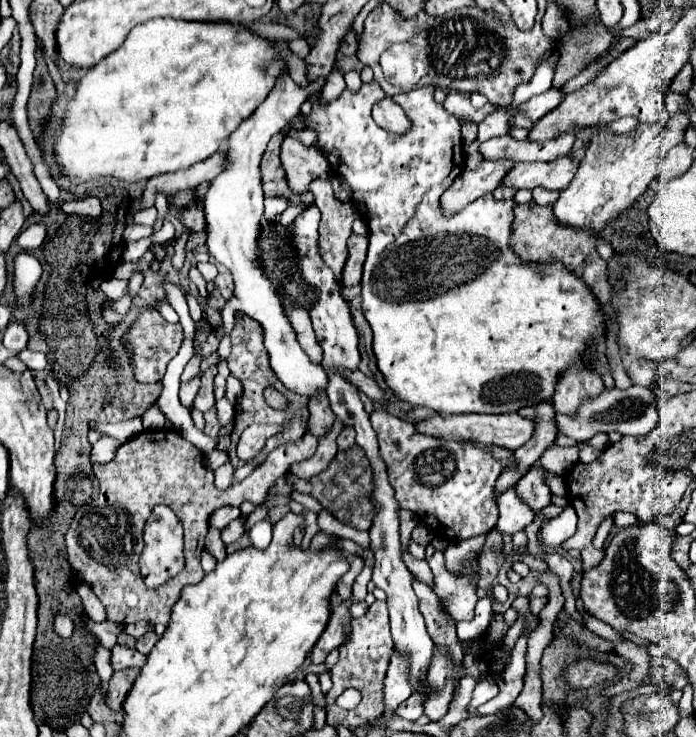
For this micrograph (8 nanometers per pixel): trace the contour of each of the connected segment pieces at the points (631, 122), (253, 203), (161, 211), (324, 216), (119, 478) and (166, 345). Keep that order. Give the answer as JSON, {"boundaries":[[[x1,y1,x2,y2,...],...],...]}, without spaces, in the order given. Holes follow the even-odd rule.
{"boundaries":[[[627,116,612,123,608,124,609,129,611,131,615,131,615,133,629,133,629,131,633,131,635,127,638,125,638,120,634,117]],[[283,75,279,79,279,85,267,95,267,99,255,109,255,113,231,133,231,137,225,141,225,159,227,163,223,165,223,171,215,175,209,181,209,189,205,193,205,233,207,233,207,247,211,257,225,265,233,273,235,281,235,291,233,299,227,301,223,307,223,329,221,333,211,333,209,339,201,345,201,357,211,355,217,351,217,345,224,335,229,335,235,324,235,311,245,311,249,317,259,321,263,325,265,333,265,345,271,357,271,367,277,373,277,377,293,391,303,393,303,395,315,395,317,389,327,387,327,375,321,365,313,365,309,357,303,353,301,345,295,339,295,331,287,317,283,315,281,301,275,293,275,287,271,281,267,281,267,275,263,273,259,259,257,259,257,235,259,235,259,225,263,217,263,185,261,185,261,155,267,147,267,141,279,133,291,117,299,113,299,107,305,103,305,99,311,93,319,91,326,83,325,78,318,78,307,87,301,89,295,85,295,81,289,75]],[[158,193,156,195,155,208,158,211,158,219,157,223,153,225,153,229,155,229,155,231,159,231,159,227,161,227,161,221,164,220,165,214,169,208,167,198,162,193]],[[311,183,309,191,315,195,315,205,321,211,319,223,319,247,325,263,341,283,343,267,349,259,347,239,351,237,351,223,359,217,351,203,343,203,335,197,331,183]],[[141,431,137,437,117,447,113,461,105,465,93,465,99,481,99,495,83,513,77,513,65,535,69,563,75,571,81,571,85,583,101,599,107,609,107,617,119,625,137,621,149,621,153,625,167,625,171,605,179,599,185,585,199,583,203,579,201,553,205,549,205,535,209,529,209,515,223,507,249,499,255,505,263,503,269,489,277,479,289,475,291,465,311,457,317,449,317,437,305,433,299,441,281,445,271,451,251,475,233,489,217,491,213,487,213,471,205,465,205,455,193,443,183,437,163,437,161,431],[155,505,169,505,185,527,185,569,157,589,149,589,143,583,135,557,143,549,143,525]],[[143,311,141,317,135,321,131,331,127,333,127,351,131,353,129,357,135,357,135,379,141,383,155,383,165,375,167,363,175,357,179,345,183,339,183,329,181,325,167,323,157,311]]]}

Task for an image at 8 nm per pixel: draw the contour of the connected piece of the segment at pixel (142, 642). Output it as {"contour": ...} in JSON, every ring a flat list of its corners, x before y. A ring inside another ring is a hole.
{"contour":[[149,631,149,633,145,633,141,639,137,639,137,643,135,643,135,647,143,653,143,655,149,655,151,650,155,646,158,641,157,635,153,633,153,631],[151,641,151,643,149,643]]}

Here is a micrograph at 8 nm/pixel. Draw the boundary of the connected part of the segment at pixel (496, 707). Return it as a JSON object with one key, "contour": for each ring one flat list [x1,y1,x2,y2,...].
{"contour":[[519,639,511,651,509,663,505,667,505,671,497,677,497,685,499,685,499,693,497,697,493,697,491,701,487,701,485,705,481,705,477,711,481,715,495,715,497,713,507,713,511,709,511,705,515,703,517,695,523,689,523,675,525,675,525,645,527,639]]}

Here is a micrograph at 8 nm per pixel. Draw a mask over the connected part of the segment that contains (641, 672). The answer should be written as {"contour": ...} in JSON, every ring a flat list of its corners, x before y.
{"contour":[[621,639,621,641,613,641,613,647,615,651,629,659,633,663,633,669,629,675,623,675,613,687,609,687,607,691,603,691,605,695,619,695,623,691,633,691,633,689,639,689,645,679,649,677,649,669,651,669,651,655,647,653,645,647,629,641,629,639]]}

